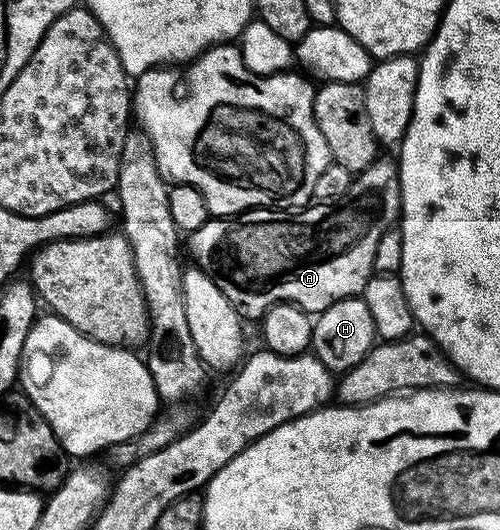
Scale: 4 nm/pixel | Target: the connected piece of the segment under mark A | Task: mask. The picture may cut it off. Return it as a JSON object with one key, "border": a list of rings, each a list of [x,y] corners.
{"border":[[[384,158],[374,160],[370,168],[354,175],[352,191],[365,193],[358,200],[350,199],[344,206],[330,211],[333,213],[323,217],[317,225],[296,224],[293,220],[253,220],[250,224],[237,225],[229,218],[211,218],[188,237],[192,263],[208,272],[215,286],[245,318],[264,317],[276,304],[296,304],[304,312],[316,314],[340,300],[360,297],[369,277],[374,275],[373,263],[379,238],[398,223],[401,214],[398,165]]]}

